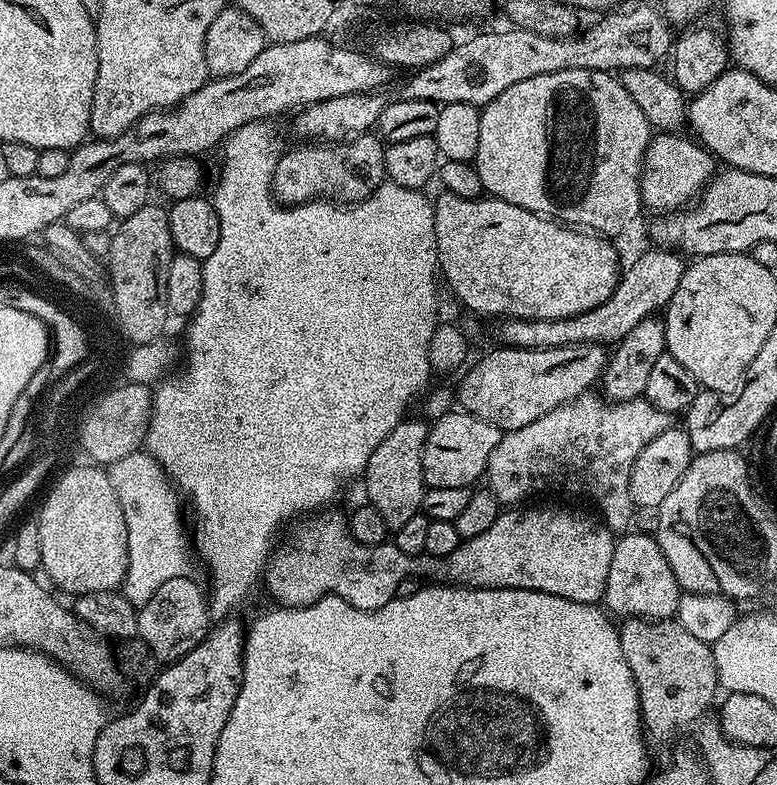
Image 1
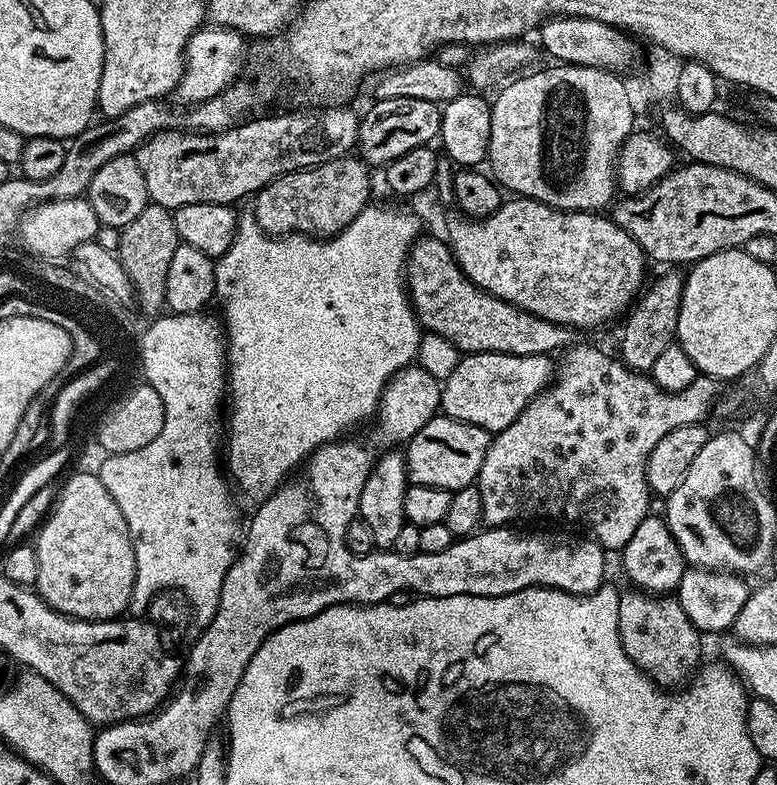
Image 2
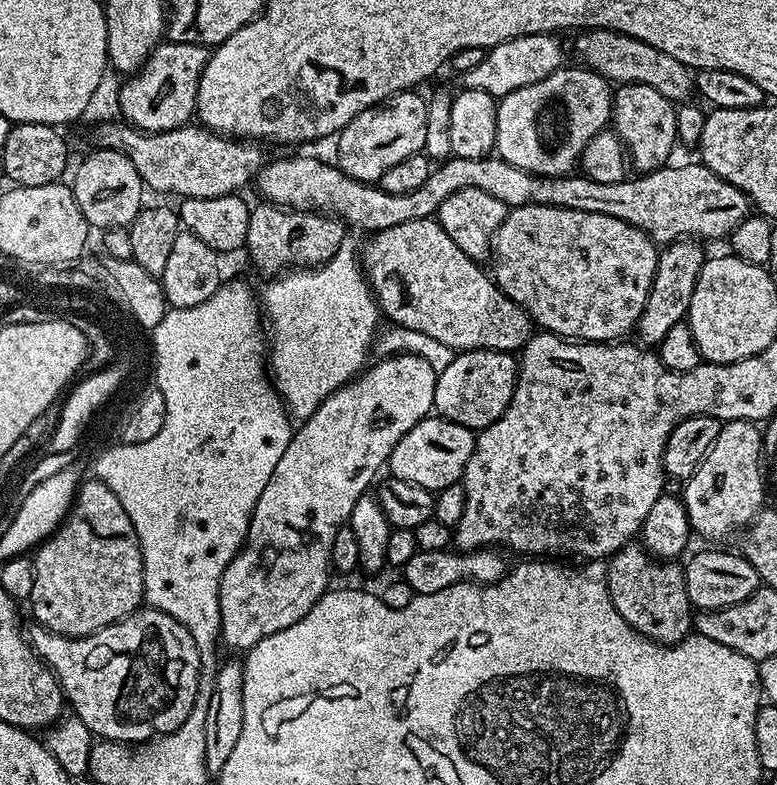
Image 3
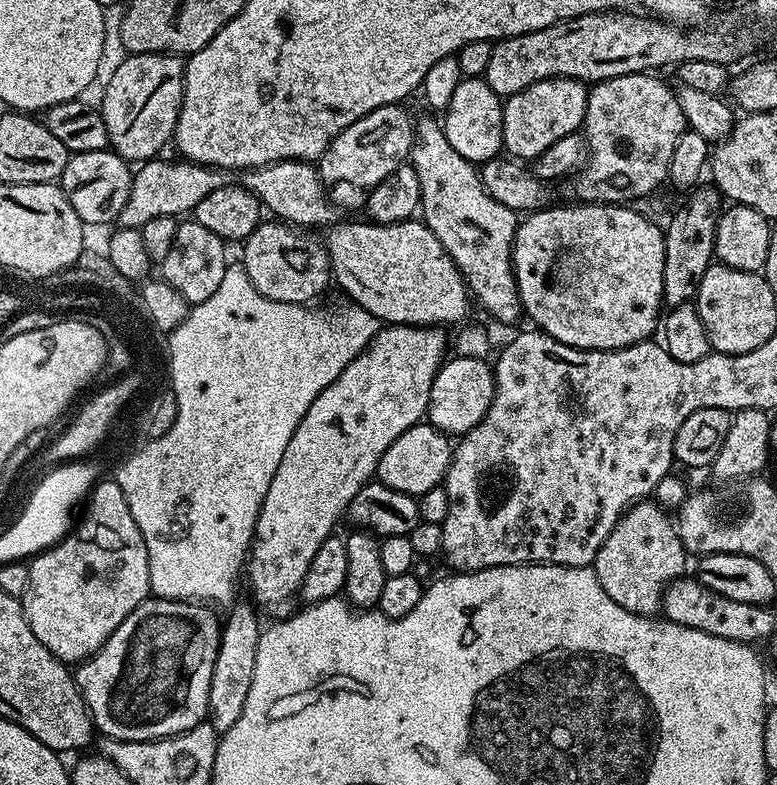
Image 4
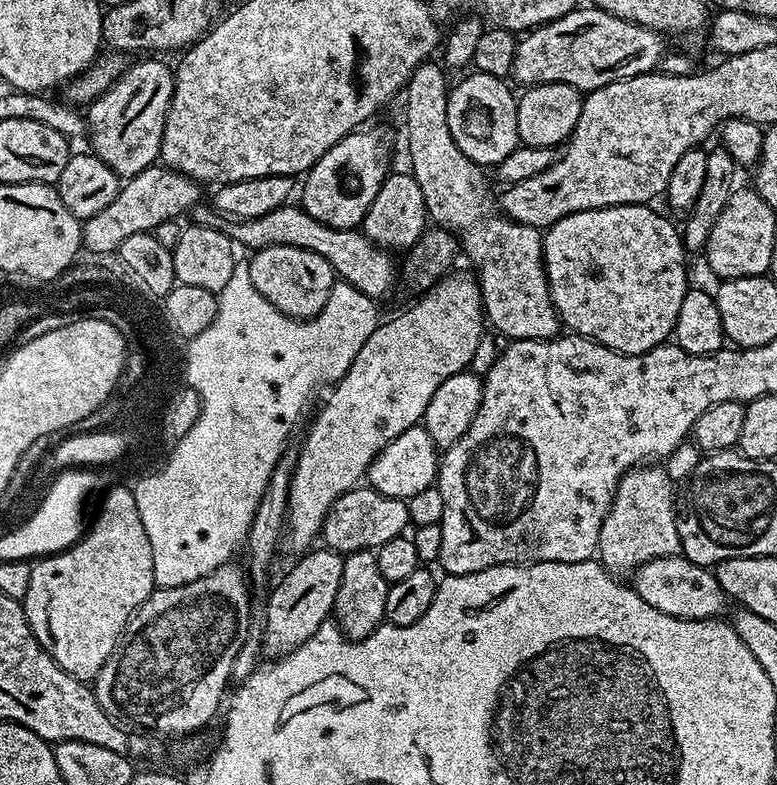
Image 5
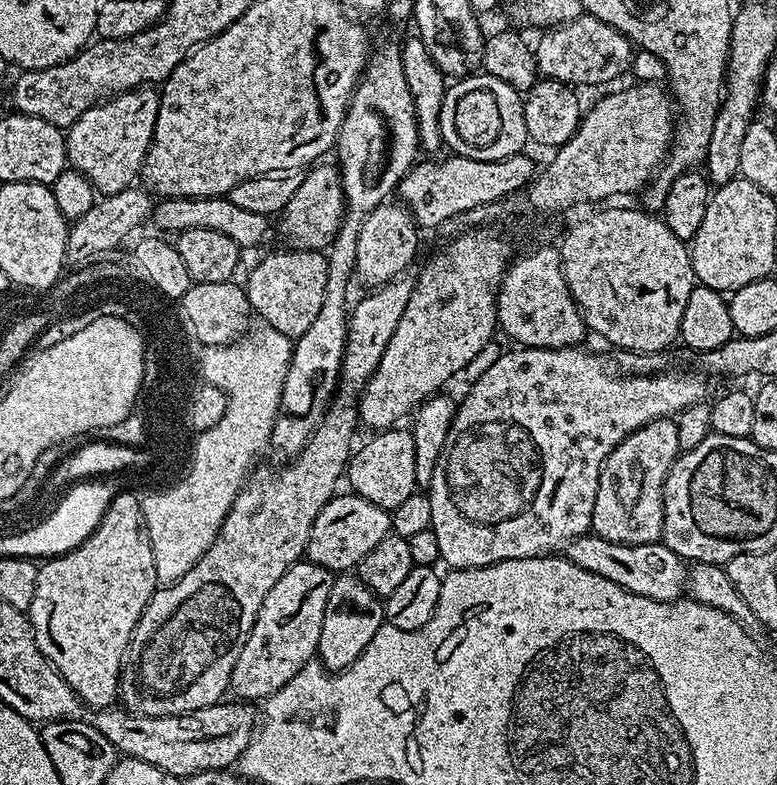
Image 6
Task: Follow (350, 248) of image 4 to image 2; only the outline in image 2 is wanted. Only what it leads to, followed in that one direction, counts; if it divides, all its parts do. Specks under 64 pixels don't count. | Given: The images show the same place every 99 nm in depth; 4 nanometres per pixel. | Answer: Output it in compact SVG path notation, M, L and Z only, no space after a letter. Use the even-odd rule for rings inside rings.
M429 234L417 239L408 252L406 287L421 325L448 340L461 353L505 352L515 356L542 356L559 353L573 343L573 329L516 308L470 282L447 243L435 240Z

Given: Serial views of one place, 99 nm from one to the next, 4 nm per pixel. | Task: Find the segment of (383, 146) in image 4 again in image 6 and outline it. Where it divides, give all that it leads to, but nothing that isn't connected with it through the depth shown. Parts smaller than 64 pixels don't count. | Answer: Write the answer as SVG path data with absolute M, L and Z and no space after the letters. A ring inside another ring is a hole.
M328 162L317 163L305 175L302 186L294 190L294 198L290 198L283 212L279 213L278 232L280 228L293 249L310 252L327 250L344 221L344 187L340 181L340 169L335 163L324 163Z

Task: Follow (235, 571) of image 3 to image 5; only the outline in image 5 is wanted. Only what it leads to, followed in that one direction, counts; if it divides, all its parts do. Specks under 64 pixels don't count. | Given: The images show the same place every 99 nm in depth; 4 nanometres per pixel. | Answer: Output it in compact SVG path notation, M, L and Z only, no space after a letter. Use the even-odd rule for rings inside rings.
M453 271L447 276L441 276L433 288L428 289L419 297L420 300L413 306L409 312L400 312L393 320L377 323L374 334L370 334L370 338L366 338L366 342L362 342L362 350L358 350L358 354L350 362L350 370L346 370L346 374L342 379L336 381L332 392L328 396L328 401L320 408L320 413L316 416L316 421L308 428L308 437L304 440L304 445L298 448L296 452L296 468L292 472L292 481L290 482L290 492L288 494L288 511L286 513L286 540L288 536L288 544L296 551L296 554L303 554L313 547L312 539L321 535L324 527L324 519L330 510L330 506L344 492L357 487L365 479L372 460L378 453L385 448L394 438L398 438L398 434L402 434L406 430L417 427L423 421L426 406L430 406L430 398L434 398L434 390L438 390L438 386L442 386L442 382L446 382L446 378L450 378L454 374L465 371L471 365L474 358L474 352L478 349L481 337L486 332L486 317L484 315L484 303L480 297L480 286L475 275L463 276L462 273Z

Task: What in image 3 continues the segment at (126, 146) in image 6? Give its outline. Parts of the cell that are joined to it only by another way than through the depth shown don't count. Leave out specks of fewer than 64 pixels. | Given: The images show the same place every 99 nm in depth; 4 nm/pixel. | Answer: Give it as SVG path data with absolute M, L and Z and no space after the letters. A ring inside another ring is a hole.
M157 44L140 71L131 73L120 88L120 112L125 116L121 117L141 132L165 132L184 127L195 117L198 84L209 55L209 49L203 44Z

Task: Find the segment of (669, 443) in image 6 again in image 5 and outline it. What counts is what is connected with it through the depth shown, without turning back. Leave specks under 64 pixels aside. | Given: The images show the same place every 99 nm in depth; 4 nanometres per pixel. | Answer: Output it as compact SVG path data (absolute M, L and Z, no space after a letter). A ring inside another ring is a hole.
M637 466L625 472L618 482L608 517L602 522L596 543L599 563L617 578L635 573L654 558L681 555L678 534L678 500L672 497L674 481L665 474L663 467Z

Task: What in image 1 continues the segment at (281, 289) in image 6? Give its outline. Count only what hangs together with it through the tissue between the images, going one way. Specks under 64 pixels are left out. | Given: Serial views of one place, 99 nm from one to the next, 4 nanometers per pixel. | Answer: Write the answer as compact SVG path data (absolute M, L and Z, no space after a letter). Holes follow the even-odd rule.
M376 134L343 142L304 142L301 148L292 148L289 152L287 149L276 163L273 193L284 202L307 202L327 196L336 202L367 200L385 183L384 149L381 137Z

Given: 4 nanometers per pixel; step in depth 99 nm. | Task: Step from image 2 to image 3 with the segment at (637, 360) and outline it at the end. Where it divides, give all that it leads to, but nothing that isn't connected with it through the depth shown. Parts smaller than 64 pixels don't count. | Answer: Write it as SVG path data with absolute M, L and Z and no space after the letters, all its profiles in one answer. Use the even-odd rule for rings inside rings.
M685 238L675 240L657 255L654 282L634 329L635 335L640 335L638 340L641 345L659 346L664 335L687 317L690 298L694 298L694 286L706 259L703 246L705 247L699 239Z

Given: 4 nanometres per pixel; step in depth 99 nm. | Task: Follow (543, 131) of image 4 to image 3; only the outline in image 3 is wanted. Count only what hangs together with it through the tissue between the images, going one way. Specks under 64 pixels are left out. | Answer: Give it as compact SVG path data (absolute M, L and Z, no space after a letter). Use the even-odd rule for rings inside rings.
M565 66L554 74L499 97L495 155L539 176L567 176L577 171L586 146L612 119L614 88L587 66Z

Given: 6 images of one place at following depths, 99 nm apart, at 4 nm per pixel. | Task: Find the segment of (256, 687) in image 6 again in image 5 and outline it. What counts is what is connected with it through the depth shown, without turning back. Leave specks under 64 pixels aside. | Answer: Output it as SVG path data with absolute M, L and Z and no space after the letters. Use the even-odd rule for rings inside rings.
M317 547L315 550L303 553L297 560L300 561L281 578L280 585L277 588L275 585L268 594L268 608L264 612L262 648L267 655L269 652L269 657L272 658L291 652L299 644L306 642L306 638L310 638L314 630L318 630L318 626L326 623L332 616L334 598L338 594L338 582L342 582L344 556L339 552L333 552L331 548Z

